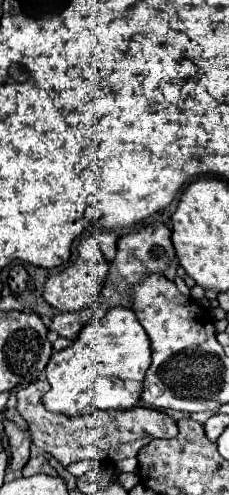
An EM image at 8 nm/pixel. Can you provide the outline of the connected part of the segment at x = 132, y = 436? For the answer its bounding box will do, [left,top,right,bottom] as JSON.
[16,378,178,466]

